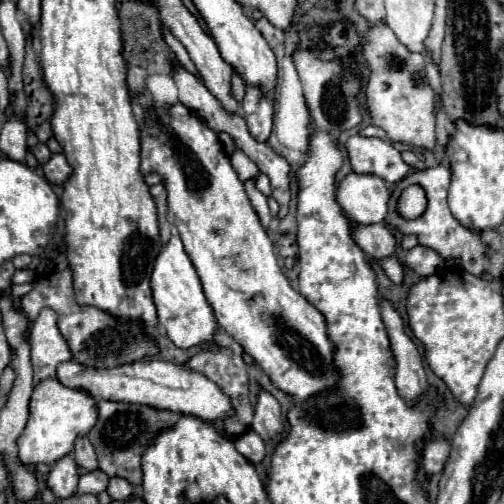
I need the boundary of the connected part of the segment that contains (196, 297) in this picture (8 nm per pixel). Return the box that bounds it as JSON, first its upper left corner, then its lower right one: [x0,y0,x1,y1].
[150,234,216,348]

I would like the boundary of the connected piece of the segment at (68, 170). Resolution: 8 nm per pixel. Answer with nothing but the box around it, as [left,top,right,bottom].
[42,154,72,186]

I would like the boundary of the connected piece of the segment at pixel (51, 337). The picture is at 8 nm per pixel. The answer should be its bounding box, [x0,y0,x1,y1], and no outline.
[30,308,72,384]

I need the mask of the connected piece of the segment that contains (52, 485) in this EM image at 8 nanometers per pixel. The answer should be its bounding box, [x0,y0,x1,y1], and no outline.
[48,456,78,500]

